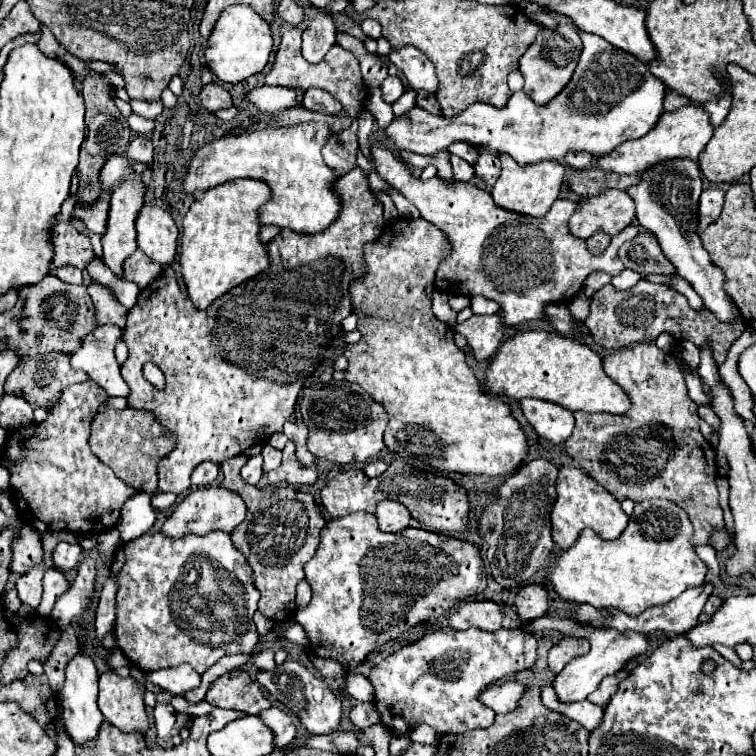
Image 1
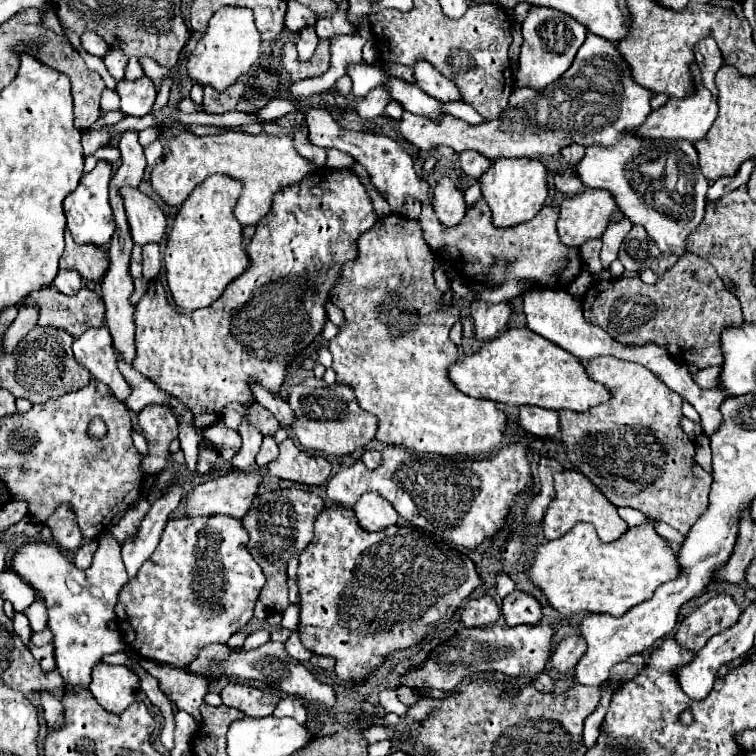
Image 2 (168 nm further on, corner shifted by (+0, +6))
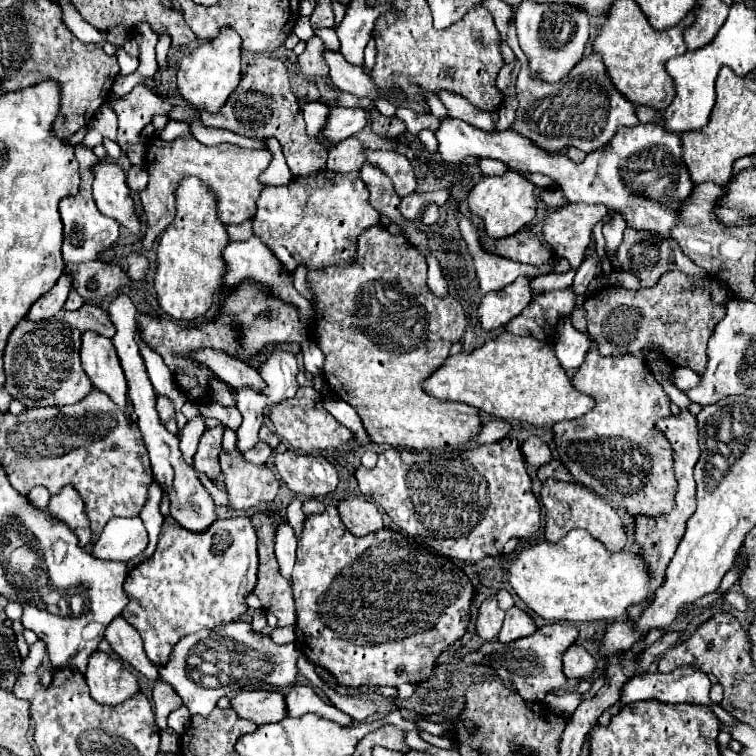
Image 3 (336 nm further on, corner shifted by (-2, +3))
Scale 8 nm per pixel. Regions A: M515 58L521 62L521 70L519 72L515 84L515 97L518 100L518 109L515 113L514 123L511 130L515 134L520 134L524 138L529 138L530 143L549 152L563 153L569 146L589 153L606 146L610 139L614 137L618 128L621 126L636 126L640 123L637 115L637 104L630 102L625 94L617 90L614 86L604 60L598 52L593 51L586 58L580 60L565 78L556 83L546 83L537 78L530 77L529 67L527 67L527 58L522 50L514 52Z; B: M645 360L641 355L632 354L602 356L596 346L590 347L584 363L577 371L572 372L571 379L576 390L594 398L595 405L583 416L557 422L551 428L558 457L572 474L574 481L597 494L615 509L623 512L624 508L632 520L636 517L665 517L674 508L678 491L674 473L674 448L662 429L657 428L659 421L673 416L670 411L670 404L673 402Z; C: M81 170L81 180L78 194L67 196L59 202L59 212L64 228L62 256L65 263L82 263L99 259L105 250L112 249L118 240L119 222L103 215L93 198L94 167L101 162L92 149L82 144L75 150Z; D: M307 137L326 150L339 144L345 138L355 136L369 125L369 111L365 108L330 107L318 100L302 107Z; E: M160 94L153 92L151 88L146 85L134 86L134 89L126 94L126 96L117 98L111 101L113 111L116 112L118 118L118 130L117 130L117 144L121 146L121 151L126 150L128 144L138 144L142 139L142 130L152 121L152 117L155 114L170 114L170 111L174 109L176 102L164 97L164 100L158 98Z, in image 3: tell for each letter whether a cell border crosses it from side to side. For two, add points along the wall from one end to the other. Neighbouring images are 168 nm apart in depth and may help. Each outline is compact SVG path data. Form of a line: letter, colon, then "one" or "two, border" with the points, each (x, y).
A: one
B: one
C: one
D: two, border (331, 107), (323, 136), (330, 139), (334, 144)
E: one

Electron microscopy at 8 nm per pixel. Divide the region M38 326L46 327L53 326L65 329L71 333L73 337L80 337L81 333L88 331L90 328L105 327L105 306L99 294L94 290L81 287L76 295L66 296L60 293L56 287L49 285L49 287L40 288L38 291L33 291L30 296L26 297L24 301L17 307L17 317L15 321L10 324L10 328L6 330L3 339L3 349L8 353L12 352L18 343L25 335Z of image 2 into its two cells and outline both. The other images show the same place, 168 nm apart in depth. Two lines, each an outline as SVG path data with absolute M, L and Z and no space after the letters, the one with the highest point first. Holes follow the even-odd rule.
M56 287L40 288L38 291L33 291L30 296L26 297L20 305L37 304L40 307L38 326L46 327L53 326L65 329L71 333L73 337L80 337L81 333L88 331L90 328L105 327L105 306L99 294L94 290L81 287L76 295L66 296L60 293Z
M37 304L19 305L17 317L6 330L3 339L3 349L8 353L12 352L25 335L36 327L39 318L40 307Z

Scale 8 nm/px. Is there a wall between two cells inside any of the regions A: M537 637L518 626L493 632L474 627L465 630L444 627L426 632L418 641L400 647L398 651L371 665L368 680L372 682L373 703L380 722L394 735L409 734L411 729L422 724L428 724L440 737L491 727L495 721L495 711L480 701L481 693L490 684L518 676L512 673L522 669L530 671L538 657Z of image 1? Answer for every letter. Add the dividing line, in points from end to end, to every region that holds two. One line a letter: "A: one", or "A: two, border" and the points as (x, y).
A: one

